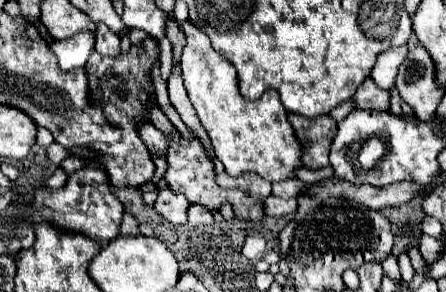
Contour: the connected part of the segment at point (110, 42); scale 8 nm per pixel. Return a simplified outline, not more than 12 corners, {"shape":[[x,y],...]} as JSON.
{"shape":[[97,24],[95,50],[117,58],[119,38],[105,24]]}

